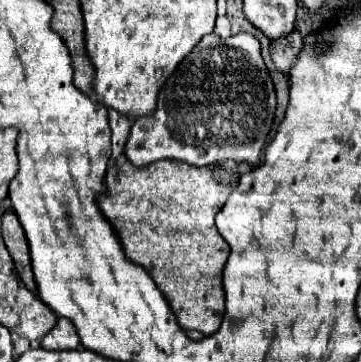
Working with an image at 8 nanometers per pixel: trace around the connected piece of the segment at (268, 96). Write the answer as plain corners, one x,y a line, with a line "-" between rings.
207,34
167,78
153,116
137,118
125,156
135,166
159,160
209,166
221,160
257,166
275,116
275,88
261,58
259,40
235,34
227,40

